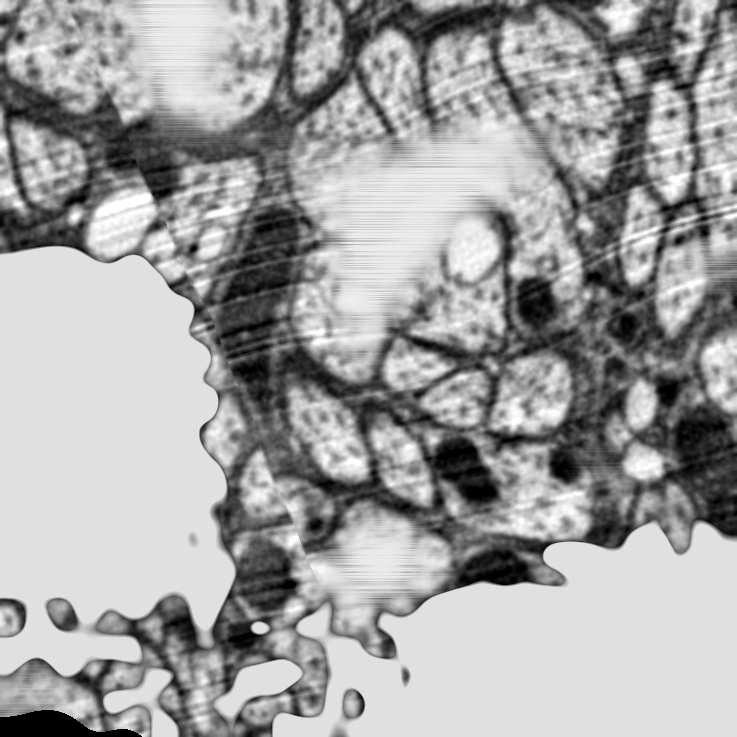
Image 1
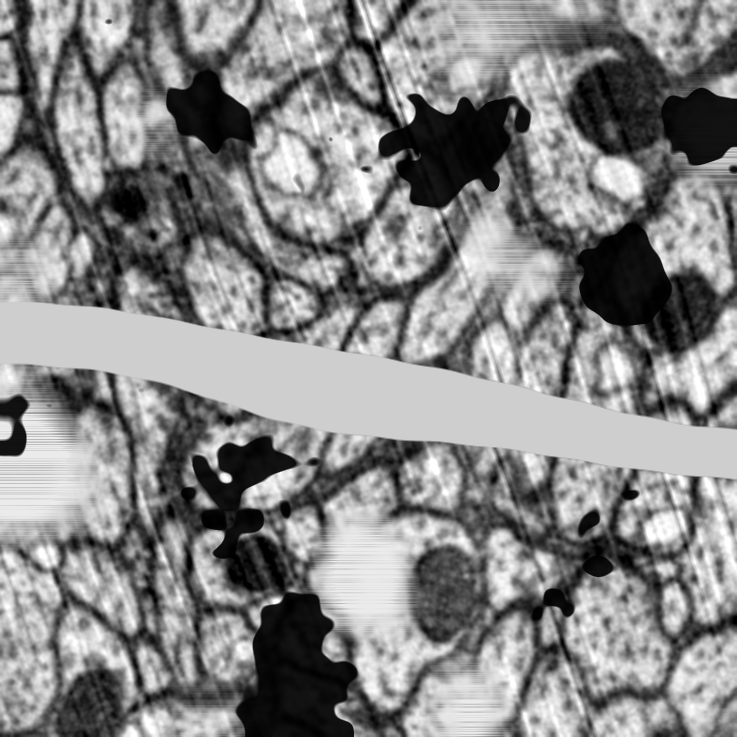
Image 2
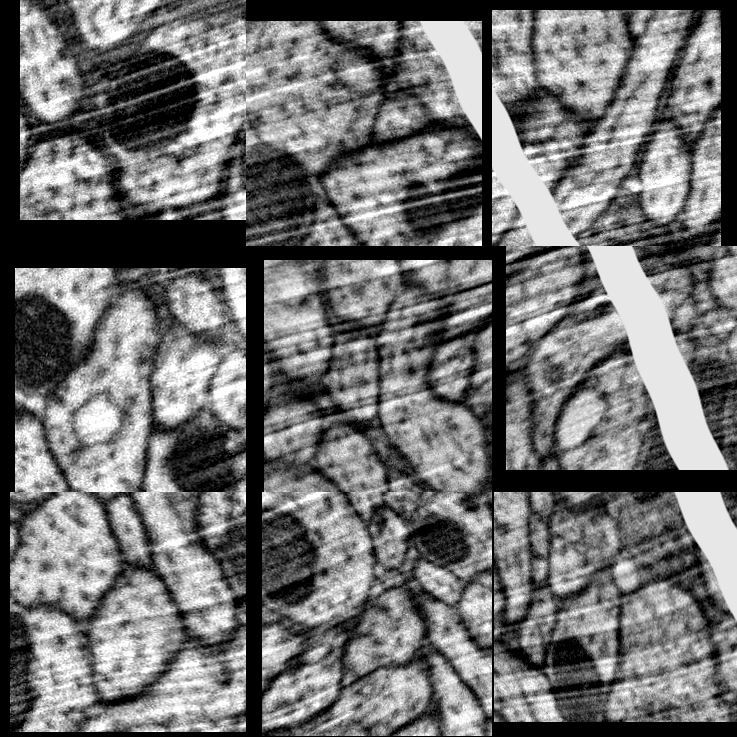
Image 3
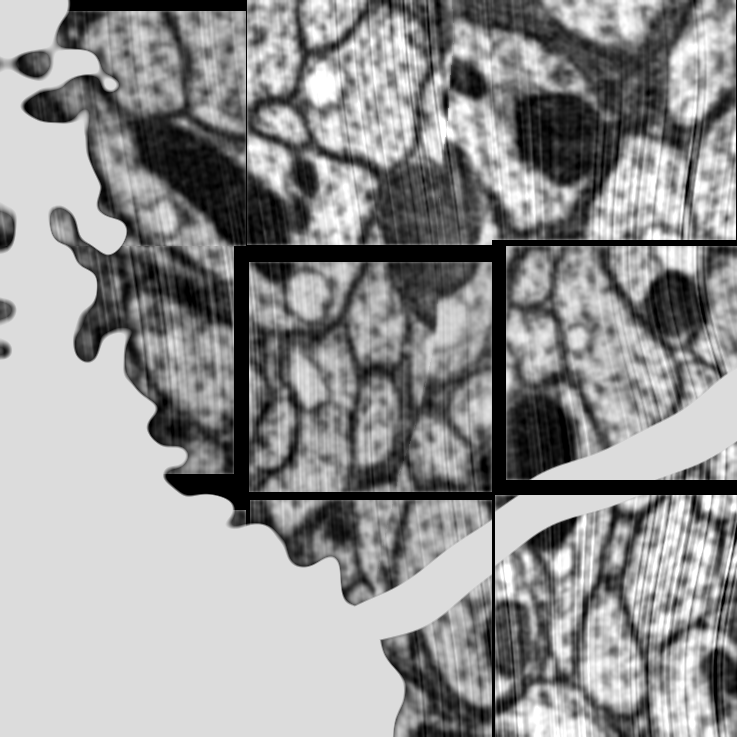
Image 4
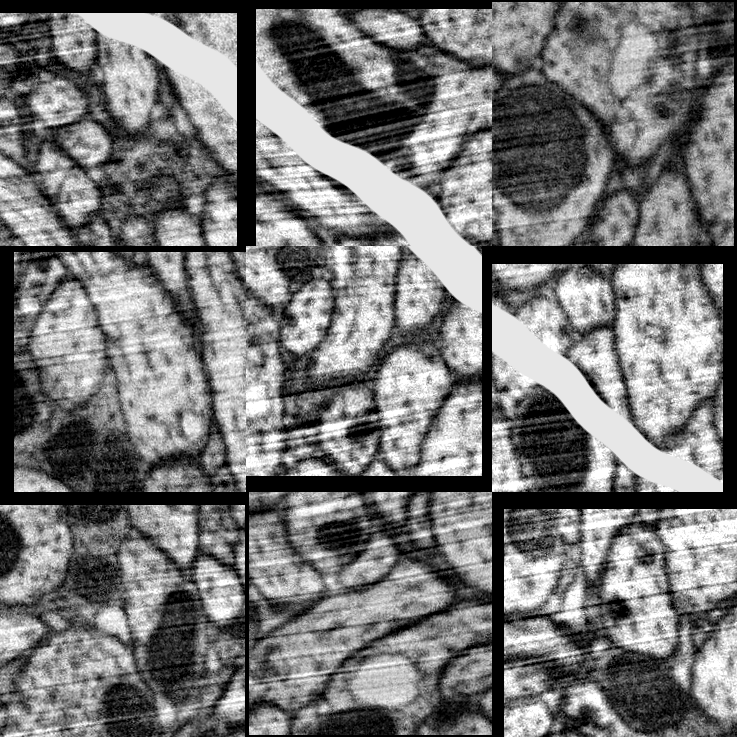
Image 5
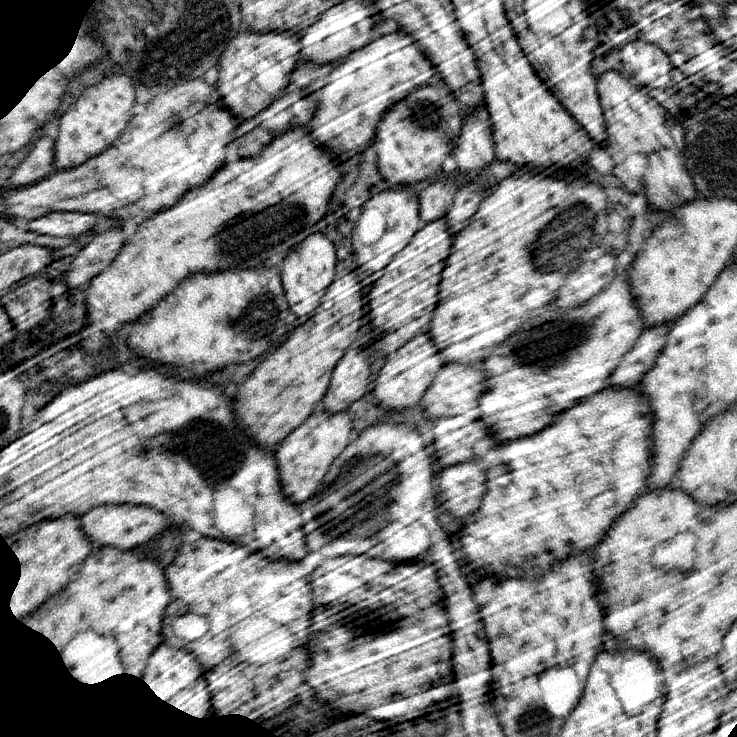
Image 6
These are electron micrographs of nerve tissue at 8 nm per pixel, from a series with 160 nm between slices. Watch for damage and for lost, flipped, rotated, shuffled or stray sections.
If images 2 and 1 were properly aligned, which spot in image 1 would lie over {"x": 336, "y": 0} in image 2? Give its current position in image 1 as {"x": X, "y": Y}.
{"x": 428, "y": 62}

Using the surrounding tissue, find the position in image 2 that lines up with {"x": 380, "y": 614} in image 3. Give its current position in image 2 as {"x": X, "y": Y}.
{"x": 354, "y": 635}

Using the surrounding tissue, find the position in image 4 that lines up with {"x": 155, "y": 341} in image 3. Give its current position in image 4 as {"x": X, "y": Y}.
{"x": 564, "y": 334}

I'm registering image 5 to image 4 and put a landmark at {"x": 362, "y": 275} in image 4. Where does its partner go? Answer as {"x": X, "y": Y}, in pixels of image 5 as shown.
{"x": 463, "y": 176}

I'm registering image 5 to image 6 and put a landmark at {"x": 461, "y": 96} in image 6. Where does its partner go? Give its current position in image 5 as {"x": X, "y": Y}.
{"x": 352, "y": 564}

